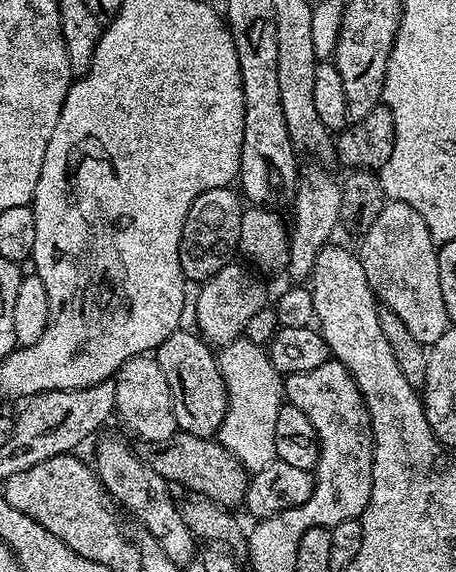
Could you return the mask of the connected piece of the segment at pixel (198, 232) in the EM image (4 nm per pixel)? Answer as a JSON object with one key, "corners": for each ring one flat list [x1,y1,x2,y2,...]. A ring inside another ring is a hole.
{"corners":[[233,187,208,190,192,202,180,234,180,270,187,281,211,280,221,268,228,266,235,259,239,251,243,211,243,201]]}

